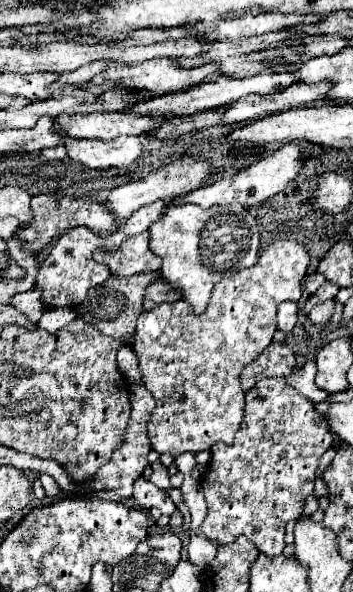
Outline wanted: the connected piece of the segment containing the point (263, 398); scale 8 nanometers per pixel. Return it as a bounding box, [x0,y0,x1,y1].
[200,377,334,557]

